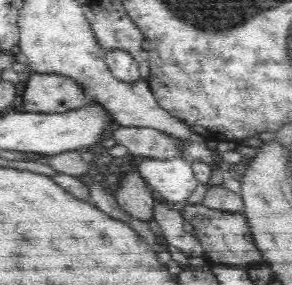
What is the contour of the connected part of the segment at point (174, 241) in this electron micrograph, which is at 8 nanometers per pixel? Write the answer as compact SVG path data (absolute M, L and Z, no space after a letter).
M160 202L153 205L153 218L160 225L167 244L184 253L188 259L204 257L204 247L191 232L181 212L180 207L172 209Z

